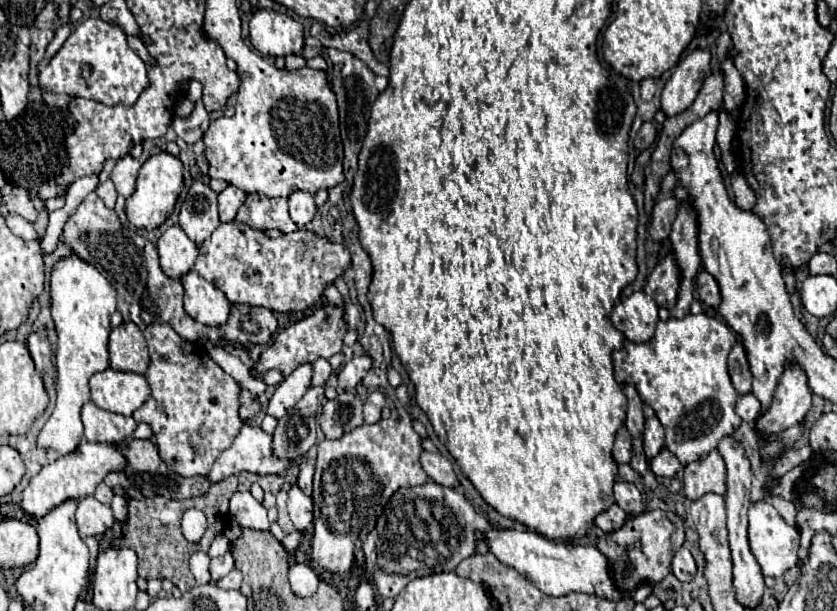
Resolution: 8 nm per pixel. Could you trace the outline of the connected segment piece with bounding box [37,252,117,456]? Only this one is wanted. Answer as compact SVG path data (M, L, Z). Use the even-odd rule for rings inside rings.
M77 254L59 258L51 272L51 314L57 330L57 404L39 434L39 446L53 448L57 454L75 452L83 436L81 408L89 400L89 378L109 368L107 340L111 332L109 318L117 308L117 292L109 280Z

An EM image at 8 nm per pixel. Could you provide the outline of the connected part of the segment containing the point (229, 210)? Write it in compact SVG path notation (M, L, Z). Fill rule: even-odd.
M227 186L221 194L219 194L219 220L221 222L231 222L235 220L235 214L239 210L239 206L245 202L247 194L235 186Z

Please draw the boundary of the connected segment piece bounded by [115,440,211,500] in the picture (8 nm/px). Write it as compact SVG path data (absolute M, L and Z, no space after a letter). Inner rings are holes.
M127 440L127 442L119 442L115 444L117 450L125 456L127 460L127 466L123 468L127 480L141 488L141 490L149 490L149 492L155 492L159 496L165 496L165 498L175 498L175 500L183 500L183 498L193 498L193 496L201 496L207 492L207 488L211 486L207 478L181 478L179 474L171 472L163 460L159 458L159 452L157 452L157 446L151 442L151 440Z

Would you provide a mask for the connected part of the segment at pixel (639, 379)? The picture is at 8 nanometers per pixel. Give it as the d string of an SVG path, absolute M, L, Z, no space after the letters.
M701 312L681 320L669 318L667 322L659 322L649 342L633 344L625 340L623 346L613 352L615 380L619 384L633 384L643 402L653 406L665 428L665 448L669 448L683 466L705 458L717 448L723 436L735 430L735 402L739 394L727 374L727 354L735 342L735 334L723 320L709 318Z

